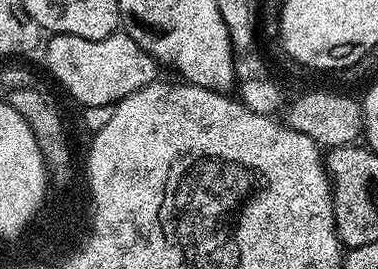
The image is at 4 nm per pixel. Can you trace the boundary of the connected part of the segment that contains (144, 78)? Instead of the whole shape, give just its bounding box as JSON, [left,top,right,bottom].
[43,31,158,107]

